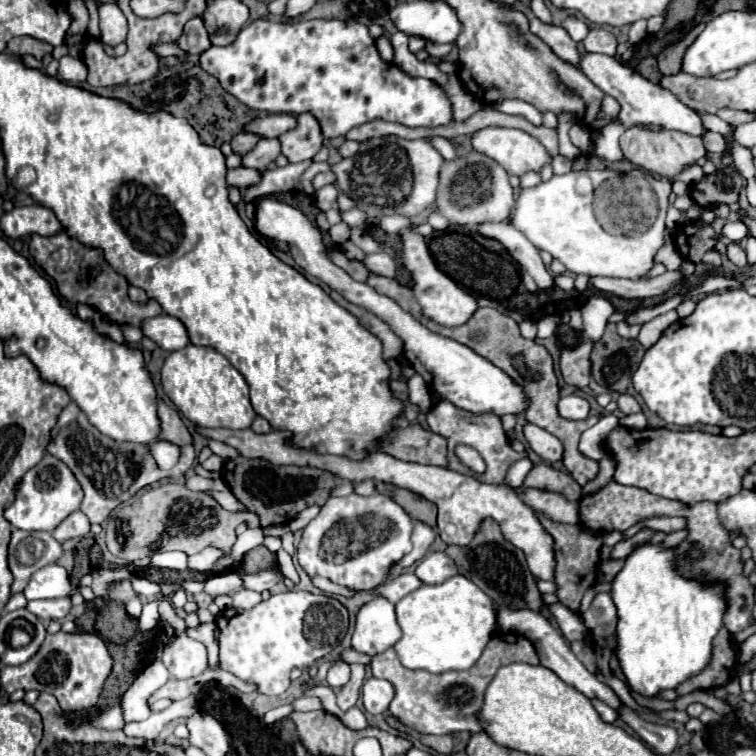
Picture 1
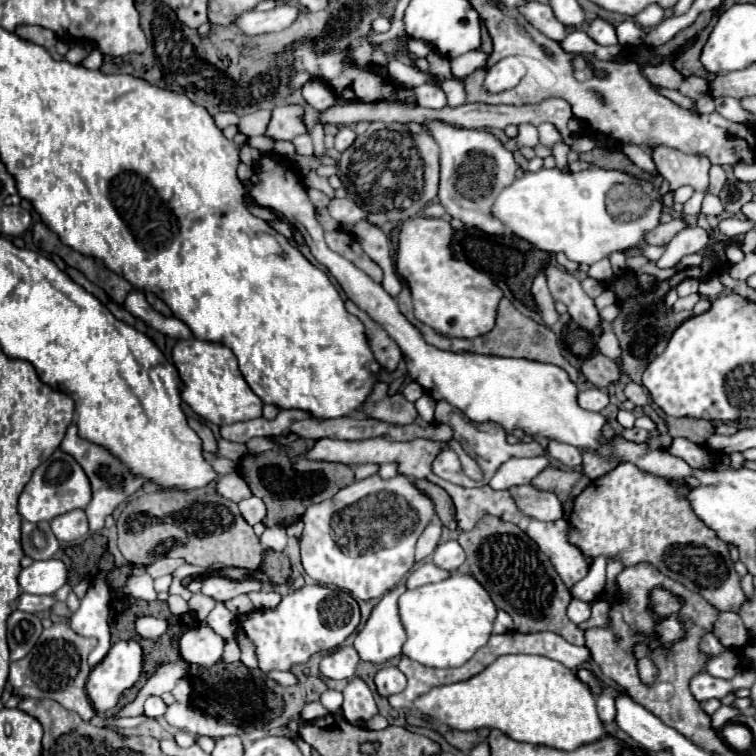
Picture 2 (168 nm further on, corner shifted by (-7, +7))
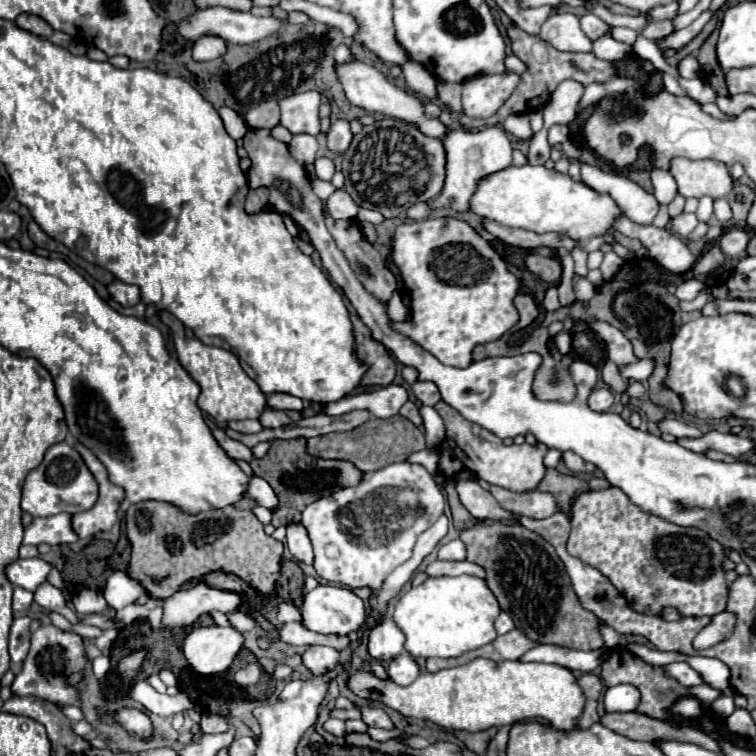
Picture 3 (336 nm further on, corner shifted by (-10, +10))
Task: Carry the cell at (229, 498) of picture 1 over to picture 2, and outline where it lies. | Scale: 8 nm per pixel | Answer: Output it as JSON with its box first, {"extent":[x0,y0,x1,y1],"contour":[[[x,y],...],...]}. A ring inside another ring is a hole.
{"extent":[239,497,265,525],"contour":[[[249,497],[239,501],[239,511],[249,525],[255,525],[265,517],[265,503],[259,497]]]}

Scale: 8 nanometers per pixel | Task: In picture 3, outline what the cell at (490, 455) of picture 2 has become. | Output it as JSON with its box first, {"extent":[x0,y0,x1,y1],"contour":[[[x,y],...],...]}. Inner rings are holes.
{"extent":[434,402,546,492],"contour":[[[438,402],[434,406],[434,410],[440,414],[440,418],[444,420],[446,426],[446,446],[452,448],[452,452],[456,454],[456,458],[464,464],[464,468],[472,470],[478,474],[478,478],[486,480],[488,484],[506,488],[510,492],[528,492],[528,490],[536,490],[538,482],[544,478],[546,466],[544,466],[544,454],[546,454],[546,446],[544,444],[522,444],[522,446],[506,446],[498,436],[494,436],[492,432],[486,434],[484,430],[476,428],[474,424],[470,424],[468,420],[464,420],[454,408],[450,408],[446,402]]]}

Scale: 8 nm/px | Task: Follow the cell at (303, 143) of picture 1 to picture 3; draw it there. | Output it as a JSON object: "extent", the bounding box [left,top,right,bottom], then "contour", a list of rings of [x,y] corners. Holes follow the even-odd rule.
{"extent":[288,134,318,166],"contour":[[[296,134],[292,138],[292,142],[288,144],[290,148],[290,154],[292,158],[302,164],[302,166],[308,166],[316,160],[316,152],[318,152],[318,140],[310,134]]]}

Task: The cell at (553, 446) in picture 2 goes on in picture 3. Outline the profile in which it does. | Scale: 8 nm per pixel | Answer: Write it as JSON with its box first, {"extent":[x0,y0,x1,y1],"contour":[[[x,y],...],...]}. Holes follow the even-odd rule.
{"extent":[564,452,596,474],"contour":[[[564,452],[564,464],[566,464],[566,468],[570,470],[570,472],[584,472],[584,474],[592,474],[594,470],[596,470],[596,466],[594,464],[588,464],[588,462],[584,462],[578,454],[574,454],[574,452]]]}

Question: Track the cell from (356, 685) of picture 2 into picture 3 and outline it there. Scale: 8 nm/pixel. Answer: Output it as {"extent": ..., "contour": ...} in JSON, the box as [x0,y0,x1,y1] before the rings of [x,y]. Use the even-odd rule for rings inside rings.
{"extent":[362,706,394,730],"contour":[[[364,706],[362,708],[362,718],[368,726],[372,728],[382,728],[382,730],[394,730],[392,720],[388,718],[388,714],[382,708],[372,708],[372,706]]]}

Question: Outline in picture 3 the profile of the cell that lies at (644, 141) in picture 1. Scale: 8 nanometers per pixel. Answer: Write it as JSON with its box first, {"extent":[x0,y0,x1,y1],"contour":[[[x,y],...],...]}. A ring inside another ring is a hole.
{"extent":[672,160,734,200],"contour":[[[672,160],[672,176],[678,182],[678,192],[684,198],[710,196],[714,200],[726,198],[734,188],[728,166],[718,160]]]}

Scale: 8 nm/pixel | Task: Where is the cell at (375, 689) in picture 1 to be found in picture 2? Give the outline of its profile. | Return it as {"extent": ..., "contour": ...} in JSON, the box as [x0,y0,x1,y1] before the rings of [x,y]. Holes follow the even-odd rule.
{"extent":[375,667,407,697],"contour":[[[385,667],[385,669],[379,669],[377,675],[375,675],[375,687],[377,687],[377,693],[381,697],[389,697],[389,695],[395,695],[395,693],[401,693],[407,685],[407,679],[405,675],[397,669],[397,667]]]}

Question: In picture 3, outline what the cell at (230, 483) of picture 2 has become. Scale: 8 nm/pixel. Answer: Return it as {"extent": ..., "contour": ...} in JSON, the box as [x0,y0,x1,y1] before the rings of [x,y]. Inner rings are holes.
{"extent":[246,478,278,510],"contour":[[[252,478],[248,484],[248,490],[246,490],[246,496],[254,498],[260,506],[270,508],[270,510],[274,510],[278,506],[278,498],[264,478]]]}

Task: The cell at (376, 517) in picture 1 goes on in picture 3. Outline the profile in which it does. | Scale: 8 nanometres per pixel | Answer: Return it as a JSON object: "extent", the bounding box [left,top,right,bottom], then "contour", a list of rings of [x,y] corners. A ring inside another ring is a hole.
{"extent":[302,462,446,590],"contour":[[[396,462],[382,470],[364,474],[358,486],[342,488],[326,498],[320,498],[306,506],[306,510],[302,512],[302,524],[308,530],[316,554],[314,568],[328,582],[344,584],[348,588],[366,586],[370,590],[376,590],[396,566],[412,556],[412,546],[416,538],[438,520],[438,516],[444,512],[444,506],[446,498],[440,486],[436,484],[434,476],[420,464]]]}

